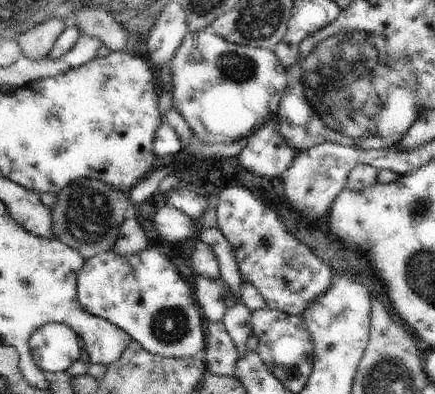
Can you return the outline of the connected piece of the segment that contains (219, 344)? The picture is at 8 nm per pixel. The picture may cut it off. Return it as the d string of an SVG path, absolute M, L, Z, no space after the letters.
M208 323L204 325L206 333L206 347L204 347L204 359L206 359L206 371L208 375L220 375L220 377L232 377L238 361L238 349L230 335L226 333L224 323Z

